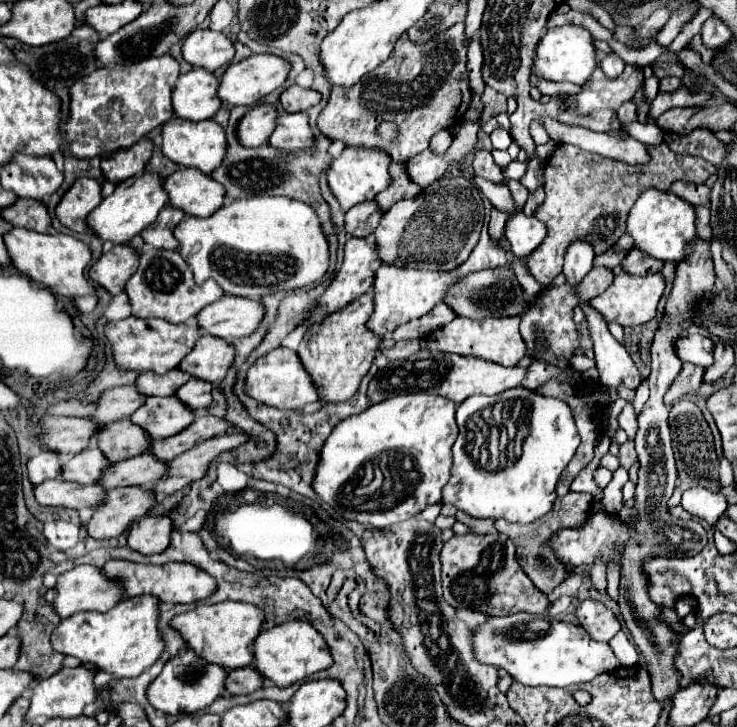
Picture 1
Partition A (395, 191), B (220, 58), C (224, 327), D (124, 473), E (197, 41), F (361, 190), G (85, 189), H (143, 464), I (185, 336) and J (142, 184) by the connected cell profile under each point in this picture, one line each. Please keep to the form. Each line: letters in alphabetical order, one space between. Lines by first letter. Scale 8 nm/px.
A
B E
C
D H
F
G
I
J

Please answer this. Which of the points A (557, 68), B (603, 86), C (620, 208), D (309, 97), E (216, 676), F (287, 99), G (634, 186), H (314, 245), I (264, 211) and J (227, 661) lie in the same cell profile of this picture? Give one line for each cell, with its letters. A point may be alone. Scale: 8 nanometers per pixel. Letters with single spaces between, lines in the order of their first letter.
A
B
C G
D F
E
H I
J

